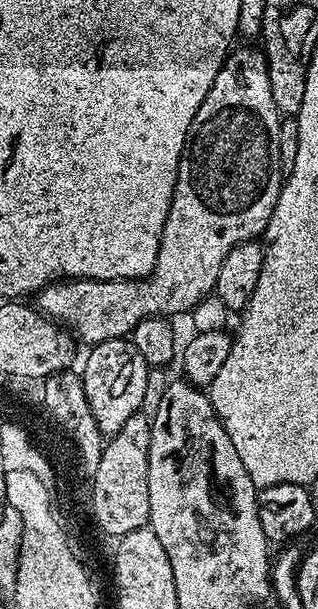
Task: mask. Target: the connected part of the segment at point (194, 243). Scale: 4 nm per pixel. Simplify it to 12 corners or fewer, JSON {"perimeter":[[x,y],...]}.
{"perimeter":[[234,47],[191,122],[159,258],[58,280],[85,346],[174,318],[264,237],[283,183],[260,47]]}

